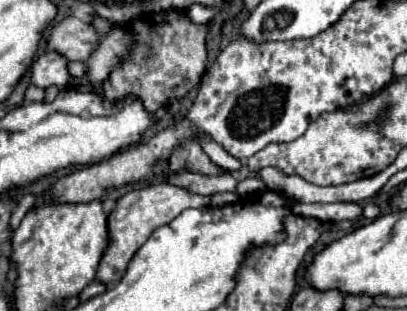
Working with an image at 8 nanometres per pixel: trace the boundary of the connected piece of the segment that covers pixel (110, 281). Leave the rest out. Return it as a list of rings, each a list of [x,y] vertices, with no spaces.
[[[154,182],[150,186],[136,188],[136,190],[130,190],[128,194],[124,194],[108,218],[110,244],[100,260],[98,274],[96,274],[98,280],[108,286],[118,284],[118,280],[122,280],[122,276],[126,274],[126,268],[128,268],[130,260],[134,258],[134,254],[138,252],[138,248],[148,240],[148,236],[156,228],[172,222],[182,210],[204,208],[204,206],[208,206],[208,202],[210,202],[210,196],[200,196],[200,194],[188,192],[186,188],[180,188],[180,186],[174,186],[168,182]]]

